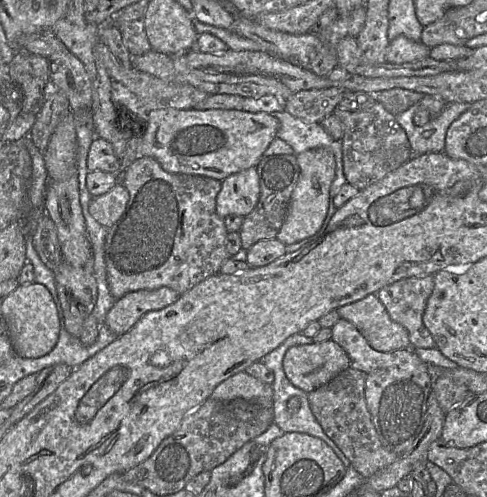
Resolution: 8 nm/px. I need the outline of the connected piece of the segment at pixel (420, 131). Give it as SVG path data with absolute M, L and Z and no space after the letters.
M467 102L447 103L442 112L424 126L417 126L413 122L416 106L408 108L395 117L408 137L414 156L419 156L443 152L447 130L470 107L471 104Z

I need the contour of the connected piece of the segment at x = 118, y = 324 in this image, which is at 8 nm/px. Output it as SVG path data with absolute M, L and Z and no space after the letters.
M169 287L137 290L116 300L104 323L116 337L129 331L145 314L174 303L180 295Z

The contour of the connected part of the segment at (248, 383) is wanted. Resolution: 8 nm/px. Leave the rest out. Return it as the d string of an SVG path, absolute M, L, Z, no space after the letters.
M241 371L221 382L212 392L211 399L228 401L245 399L263 407L273 407L273 388L245 371Z

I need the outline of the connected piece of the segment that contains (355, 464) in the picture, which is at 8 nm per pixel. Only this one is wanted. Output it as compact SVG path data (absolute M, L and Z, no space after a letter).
M349 367L327 384L309 392L307 398L310 409L325 434L344 453L350 465L367 479L395 462L398 455L386 450L380 442L366 405L364 386L365 374Z

